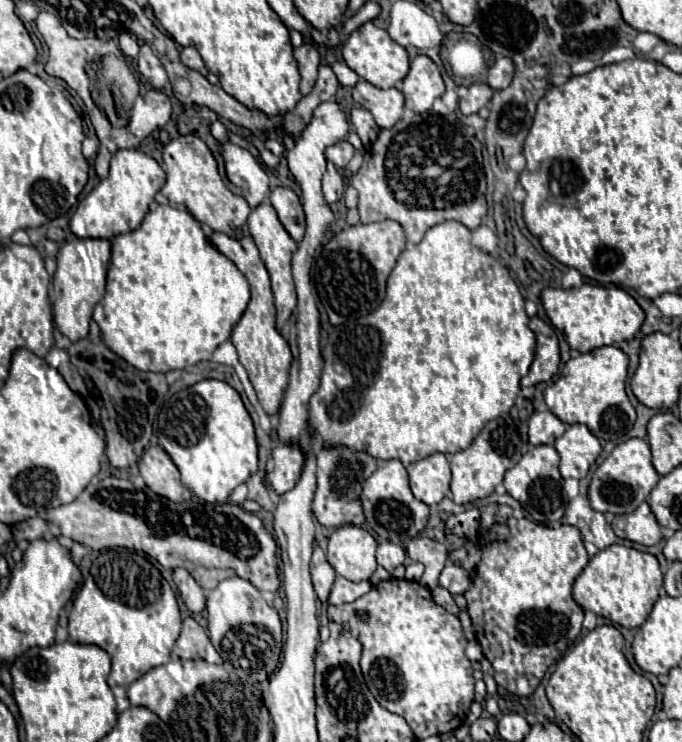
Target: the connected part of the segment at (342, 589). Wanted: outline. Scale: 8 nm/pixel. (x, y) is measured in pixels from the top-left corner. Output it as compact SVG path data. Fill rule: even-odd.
M337 576L333 590L329 594L329 604L345 604L345 602L355 602L357 598L361 598L363 594L367 594L367 590L371 588L371 582L351 582L343 576Z

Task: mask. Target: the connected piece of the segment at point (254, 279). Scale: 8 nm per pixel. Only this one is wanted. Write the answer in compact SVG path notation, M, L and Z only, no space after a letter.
M213 232L211 242L217 246L217 250L221 254L225 254L239 268L239 272L249 282L251 302L249 302L245 314L241 316L239 324L233 328L231 340L233 340L233 344L237 348L239 362L247 370L249 382L251 382L251 386L253 386L253 390L257 394L257 400L259 400L261 408L267 414L275 414L279 410L279 406L281 406L283 392L285 392L287 382L289 382L289 368L291 368L291 362L293 362L293 354L291 354L289 344L283 338L283 334L277 332L277 328L275 328L275 306L273 306L273 294L271 294L267 268L261 262L257 246L253 244L253 240L249 236L229 238L227 234Z

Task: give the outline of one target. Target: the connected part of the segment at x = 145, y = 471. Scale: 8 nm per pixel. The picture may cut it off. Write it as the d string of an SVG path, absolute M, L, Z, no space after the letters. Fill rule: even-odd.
M149 448L139 460L139 472L155 494L171 502L187 502L191 498L191 490L181 484L179 470L163 448Z

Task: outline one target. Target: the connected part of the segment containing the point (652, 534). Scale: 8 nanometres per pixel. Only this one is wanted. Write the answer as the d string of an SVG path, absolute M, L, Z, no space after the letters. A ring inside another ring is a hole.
M643 502L631 514L627 514L625 520L627 520L625 538L631 540L631 542L643 544L643 546L653 546L663 538L661 526L657 524L657 520L655 520L647 502Z

